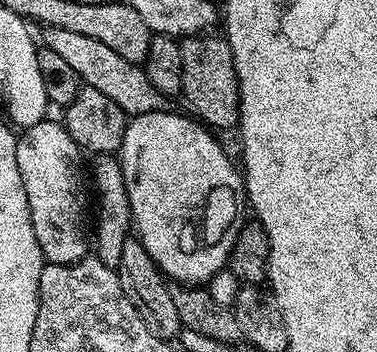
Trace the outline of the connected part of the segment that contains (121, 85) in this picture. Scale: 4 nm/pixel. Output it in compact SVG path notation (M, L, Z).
M43 27L41 33L45 47L56 52L62 60L66 60L66 64L77 73L80 81L100 93L105 93L109 101L117 101L117 105L121 105L127 116L162 111L168 106L168 96L163 95L150 83L144 68L138 63L125 61L125 57L118 55L114 49L109 49L109 45L95 40L94 37L85 37L82 33L72 33L66 29Z

